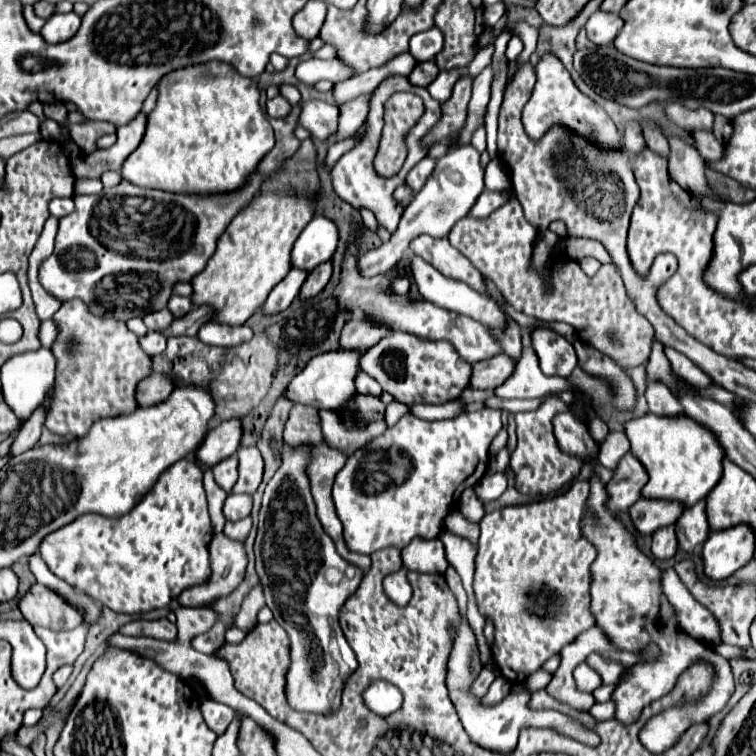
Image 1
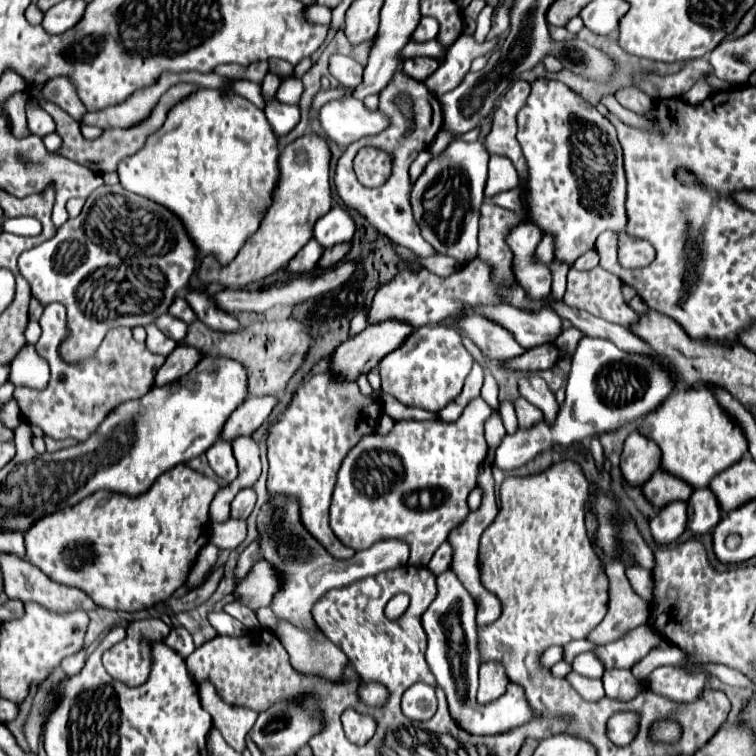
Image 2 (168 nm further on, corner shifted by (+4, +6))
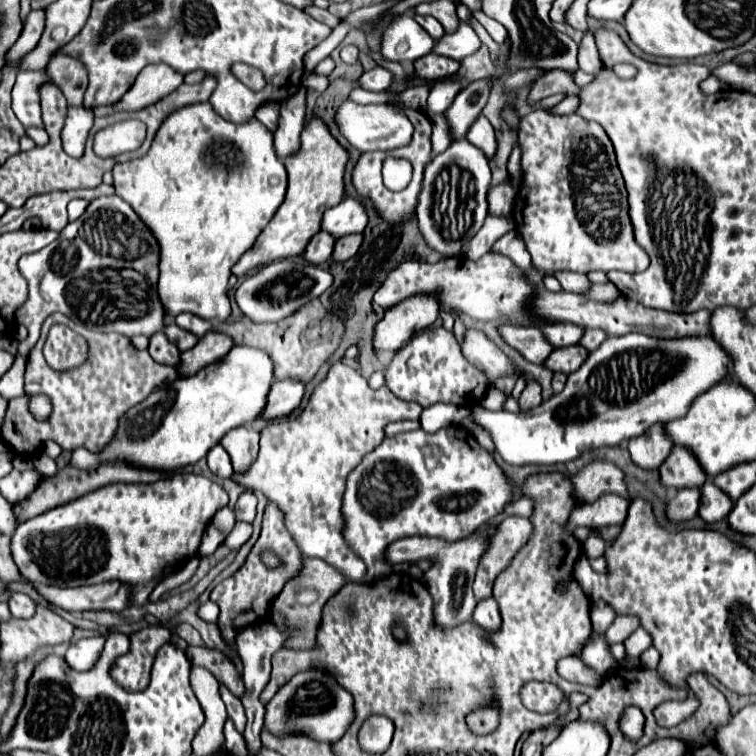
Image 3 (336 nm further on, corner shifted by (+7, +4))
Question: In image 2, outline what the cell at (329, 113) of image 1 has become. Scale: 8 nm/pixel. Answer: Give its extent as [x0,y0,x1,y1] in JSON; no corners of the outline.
[320,97,390,149]

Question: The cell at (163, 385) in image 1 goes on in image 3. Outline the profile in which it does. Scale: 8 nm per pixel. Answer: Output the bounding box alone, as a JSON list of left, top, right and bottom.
[177,331,235,377]

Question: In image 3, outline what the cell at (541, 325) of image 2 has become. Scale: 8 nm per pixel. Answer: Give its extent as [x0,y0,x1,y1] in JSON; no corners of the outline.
[541,325,583,347]

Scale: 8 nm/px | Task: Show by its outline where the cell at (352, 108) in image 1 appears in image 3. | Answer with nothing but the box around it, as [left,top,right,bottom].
[381,13,433,65]

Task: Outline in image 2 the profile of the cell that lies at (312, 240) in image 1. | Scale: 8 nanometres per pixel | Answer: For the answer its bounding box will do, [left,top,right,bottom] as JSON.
[314,205,356,247]

